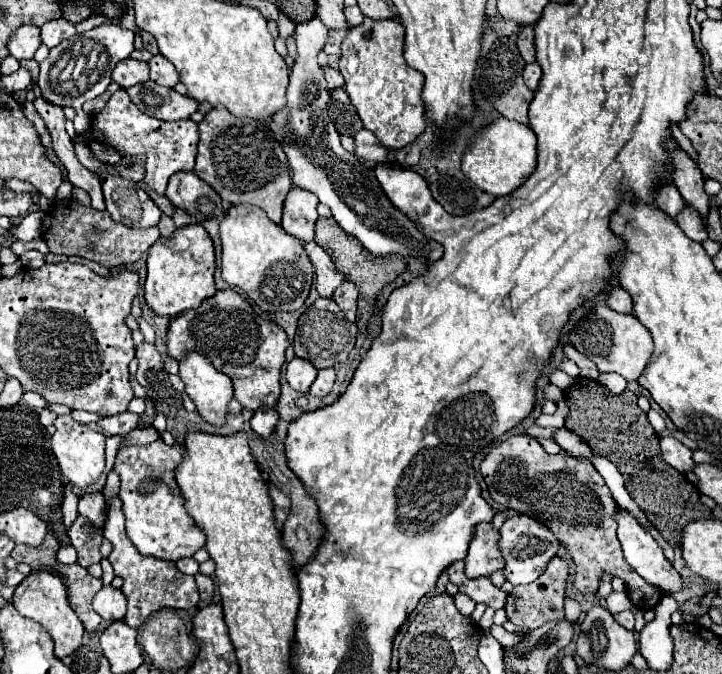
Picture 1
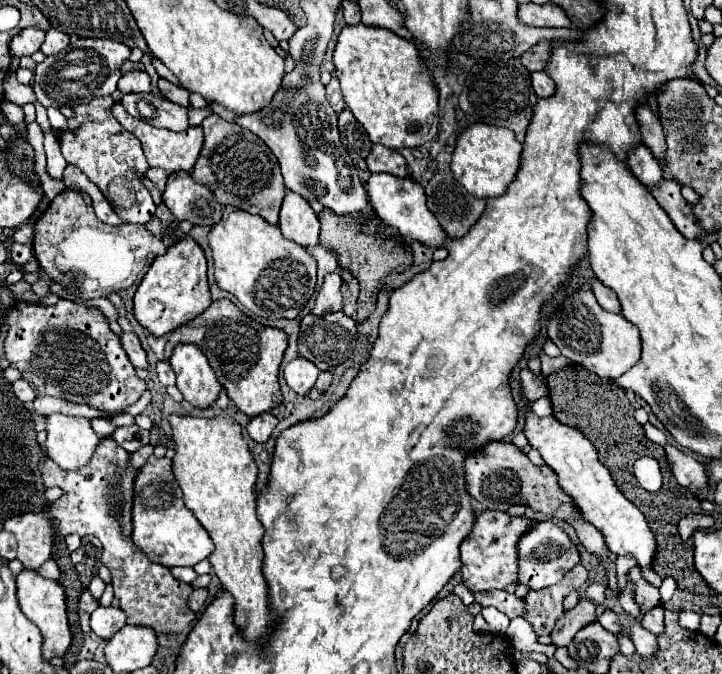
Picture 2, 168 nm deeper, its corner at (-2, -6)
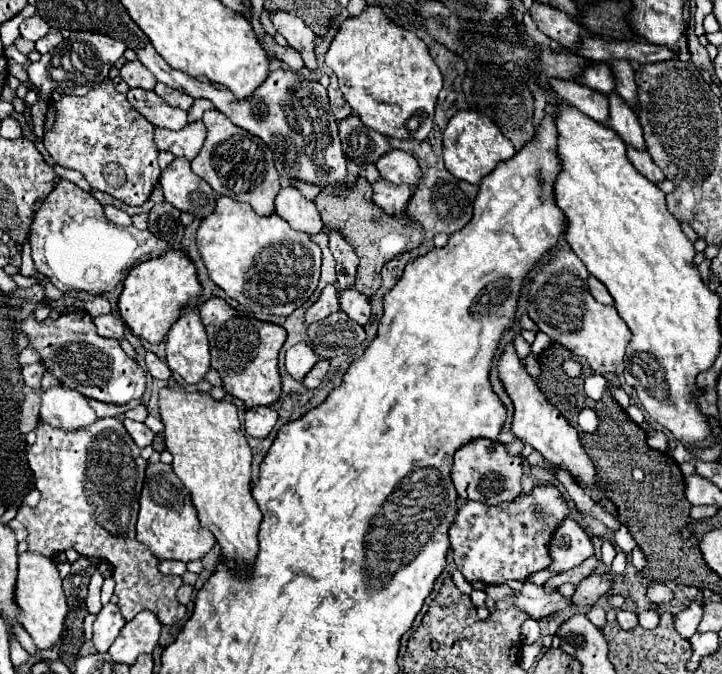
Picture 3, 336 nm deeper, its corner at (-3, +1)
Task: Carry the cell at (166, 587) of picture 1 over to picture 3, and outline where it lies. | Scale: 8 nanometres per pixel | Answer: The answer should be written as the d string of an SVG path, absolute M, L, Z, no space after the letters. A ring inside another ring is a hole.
M97 418L97 422L87 428L63 430L39 420L35 434L37 442L29 448L27 460L35 460L29 466L33 466L41 502L35 508L23 506L17 512L17 520L29 532L29 550L53 556L73 548L83 556L97 556L113 566L111 576L125 620L131 620L141 610L149 610L161 624L179 622L187 612L187 608L175 600L175 592L183 584L181 578L163 576L153 552L135 538L139 494L147 462L141 458L141 450L127 434L123 422L117 418ZM75 464L85 466L85 474L83 470L79 474L79 468L71 468Z

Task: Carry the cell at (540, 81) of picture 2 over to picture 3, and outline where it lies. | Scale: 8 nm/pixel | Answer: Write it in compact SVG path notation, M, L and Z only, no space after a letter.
M551 78L549 86L555 94L559 94L563 100L571 102L571 106L581 110L583 114L587 114L595 122L603 124L609 118L609 102L607 102L605 94L595 92L595 90L575 82L575 80Z

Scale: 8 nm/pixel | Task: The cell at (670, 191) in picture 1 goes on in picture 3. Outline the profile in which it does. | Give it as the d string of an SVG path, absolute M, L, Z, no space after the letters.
M613 92L609 96L609 126L631 146L645 150L643 144L643 132L639 128L639 120L637 114L633 112L633 108L629 108L629 104L617 94Z

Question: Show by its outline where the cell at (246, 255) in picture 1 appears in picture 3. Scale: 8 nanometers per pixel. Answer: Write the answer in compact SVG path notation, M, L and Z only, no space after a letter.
M217 198L215 210L197 228L197 250L209 278L255 314L289 316L317 288L321 248L303 232L287 226L275 212L257 216L249 204L231 198Z

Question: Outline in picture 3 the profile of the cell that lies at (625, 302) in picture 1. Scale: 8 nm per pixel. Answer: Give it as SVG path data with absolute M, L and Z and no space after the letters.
M589 278L589 292L591 292L591 296L599 302L599 304L605 304L605 306L613 306L613 298L611 298L611 294L607 292L607 288L597 280L597 278Z

